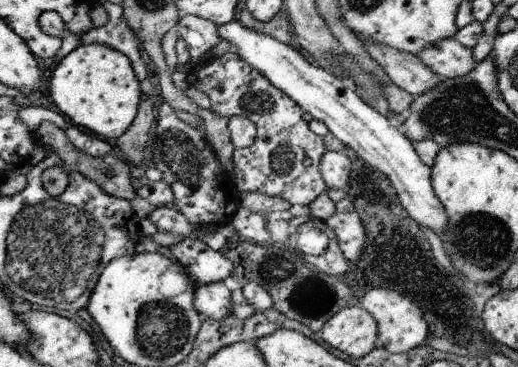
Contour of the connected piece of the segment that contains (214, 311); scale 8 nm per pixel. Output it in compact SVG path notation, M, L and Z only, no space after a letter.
M215 282L203 286L196 284L194 306L199 313L212 320L233 316L232 291L224 282Z

